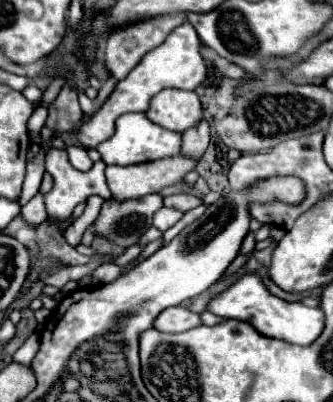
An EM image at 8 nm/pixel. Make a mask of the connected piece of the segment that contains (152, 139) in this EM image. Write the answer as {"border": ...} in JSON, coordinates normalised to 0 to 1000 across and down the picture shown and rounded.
{"border":[[[369,284],[345,303],[345,333],[291,363],[315,408],[417,408],[544,378],[544,333],[502,328],[477,308],[453,303],[435,284]]]}

